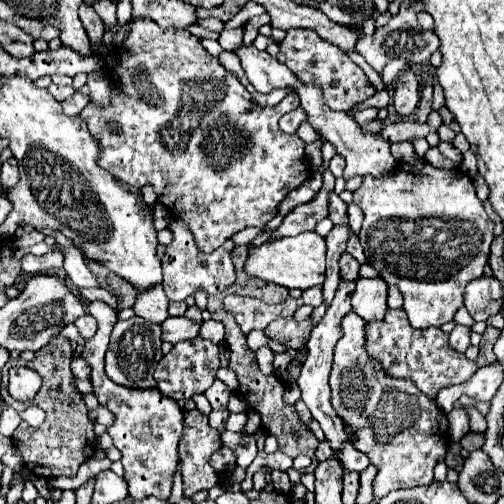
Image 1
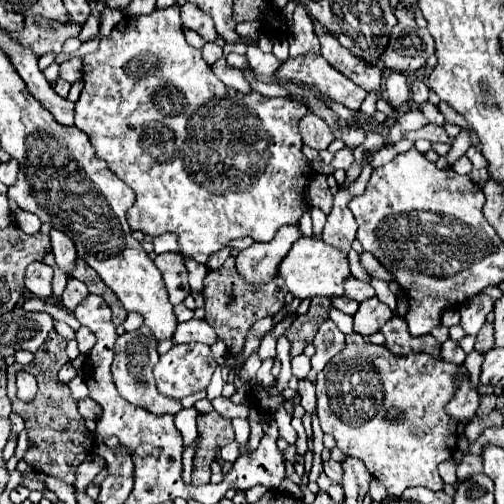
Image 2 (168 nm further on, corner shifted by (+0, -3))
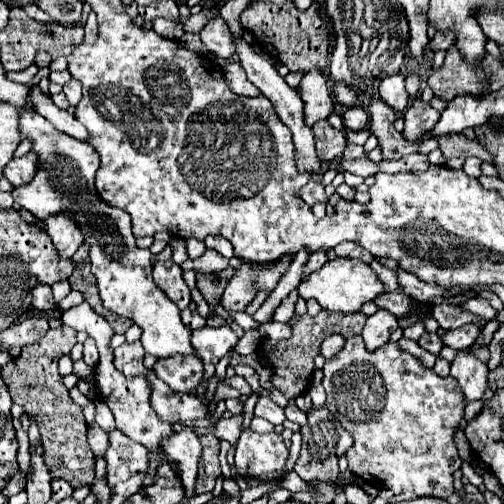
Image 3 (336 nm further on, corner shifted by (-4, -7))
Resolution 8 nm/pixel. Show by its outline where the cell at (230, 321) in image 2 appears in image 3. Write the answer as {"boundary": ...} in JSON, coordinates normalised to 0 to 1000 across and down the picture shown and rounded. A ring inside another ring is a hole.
{"boundary":[[[448,530],[433,542],[389,542],[389,558],[393,558],[393,573],[405,585],[405,593],[417,605],[417,621],[425,621],[425,613],[437,605],[440,593],[440,577],[448,573],[456,550],[460,550],[464,534]]]}

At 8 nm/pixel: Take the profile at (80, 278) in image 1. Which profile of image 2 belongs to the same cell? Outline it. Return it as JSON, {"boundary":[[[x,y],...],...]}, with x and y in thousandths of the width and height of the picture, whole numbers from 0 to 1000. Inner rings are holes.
{"boundary":[[[103,454],[99,458],[99,482],[103,482],[103,502],[107,502],[107,514],[115,522],[115,530],[127,538],[127,542],[139,542],[151,526],[151,494],[147,494],[147,482],[143,474],[115,458],[115,454]]]}

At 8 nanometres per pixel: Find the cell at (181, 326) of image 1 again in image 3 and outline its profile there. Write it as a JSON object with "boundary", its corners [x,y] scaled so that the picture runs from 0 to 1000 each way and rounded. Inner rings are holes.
{"boundary":[[[397,649],[381,657],[381,688],[393,708],[401,708],[413,748],[425,744],[429,720],[472,681],[468,661],[456,649]]]}

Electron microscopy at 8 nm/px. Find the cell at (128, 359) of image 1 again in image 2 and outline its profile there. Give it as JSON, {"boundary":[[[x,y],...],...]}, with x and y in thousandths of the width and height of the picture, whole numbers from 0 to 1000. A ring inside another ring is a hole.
{"boundary":[[[282,645],[274,657],[238,665],[230,673],[230,688],[226,688],[226,700],[230,700],[226,720],[222,720],[226,760],[234,768],[234,780],[246,792],[254,792],[258,800],[266,800],[266,804],[274,804],[274,808],[282,808],[306,823],[349,823],[361,812],[361,800],[313,780],[310,760],[306,760],[302,732],[313,720],[310,685],[313,685],[313,677],[306,673],[306,665],[298,661],[298,653],[290,645]]]}

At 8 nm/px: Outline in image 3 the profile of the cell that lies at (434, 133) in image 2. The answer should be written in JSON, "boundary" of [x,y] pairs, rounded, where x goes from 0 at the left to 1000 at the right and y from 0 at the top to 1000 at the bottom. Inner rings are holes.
{"boundary":[[[893,264],[893,268],[869,268],[865,280],[873,284],[873,300],[885,315],[897,315],[897,312],[925,315],[929,308],[940,308],[940,312],[952,312],[956,319],[976,323],[972,304],[964,296],[956,296],[956,288],[944,284],[944,276],[925,276],[913,264]]]}

